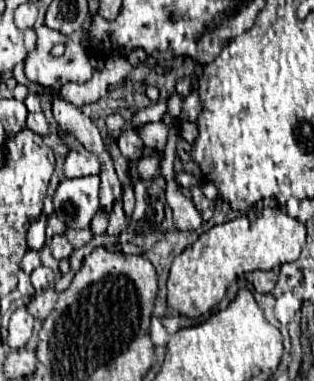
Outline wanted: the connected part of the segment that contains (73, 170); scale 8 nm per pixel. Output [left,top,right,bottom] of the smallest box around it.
[63,144,101,178]

